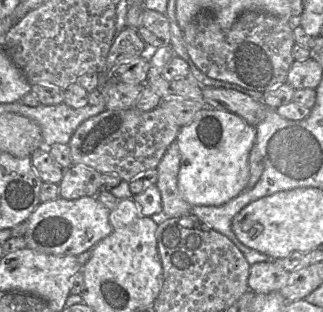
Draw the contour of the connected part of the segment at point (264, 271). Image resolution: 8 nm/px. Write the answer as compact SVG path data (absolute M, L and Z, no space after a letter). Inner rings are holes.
M271 260L255 263L249 269L248 288L255 294L279 292L286 285L289 273Z

